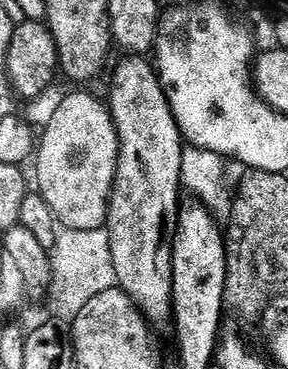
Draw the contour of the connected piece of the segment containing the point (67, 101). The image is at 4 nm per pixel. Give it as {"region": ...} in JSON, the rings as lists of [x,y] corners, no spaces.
{"region":[[[67,95],[51,115],[34,156],[38,194],[69,230],[97,230],[107,221],[107,200],[119,164],[119,135],[110,110],[91,95]]]}

